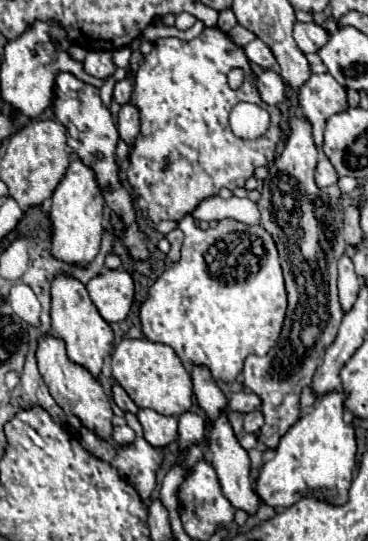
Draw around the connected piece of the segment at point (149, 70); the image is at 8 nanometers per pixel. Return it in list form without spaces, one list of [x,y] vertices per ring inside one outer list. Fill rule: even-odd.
[[[206,27],[192,41],[180,41],[176,37],[154,41],[154,49],[150,51],[150,55],[144,57],[134,79],[134,93],[130,103],[134,103],[140,111],[140,133],[134,141],[130,153],[130,167],[126,171],[128,183],[134,187],[134,193],[148,203],[148,215],[154,223],[160,223],[162,219],[180,221],[184,215],[192,213],[202,199],[216,195],[222,187],[230,191],[234,191],[236,187],[244,187],[246,179],[252,177],[256,167],[272,163],[276,143],[280,139],[278,123],[282,115],[278,107],[270,107],[260,99],[254,81],[256,77],[250,69],[244,51],[236,47],[220,29]],[[236,67],[244,71],[244,83],[238,91],[232,91],[226,83],[226,75]],[[240,101],[260,105],[270,113],[270,127],[256,141],[238,139],[228,125],[228,115],[232,107]]]

